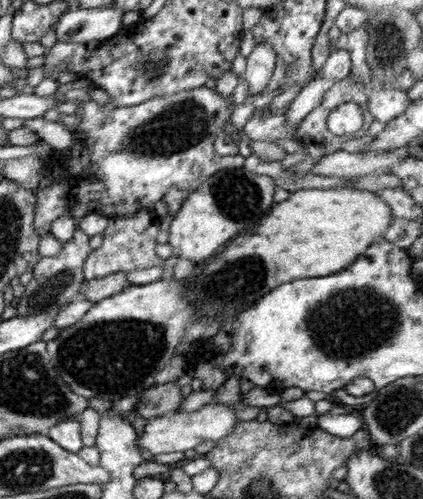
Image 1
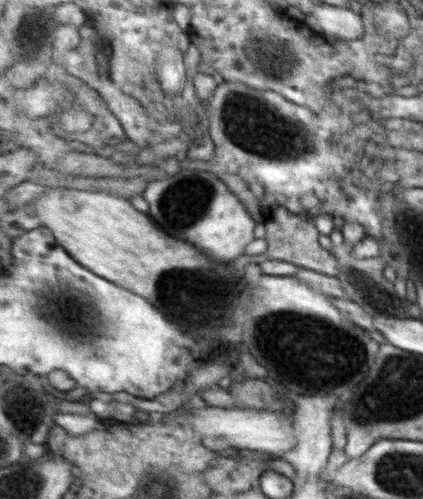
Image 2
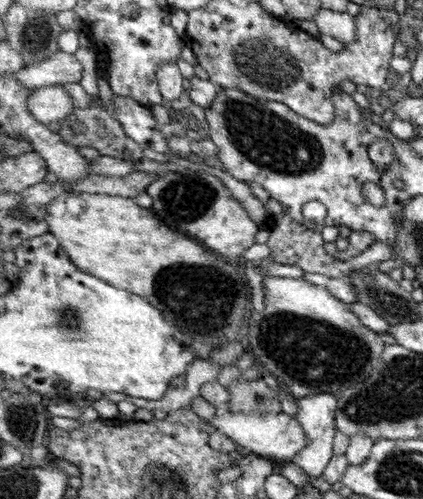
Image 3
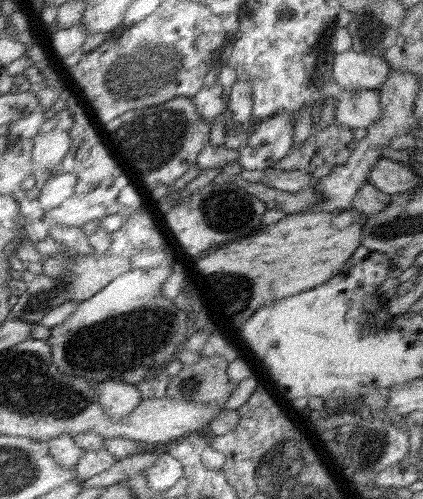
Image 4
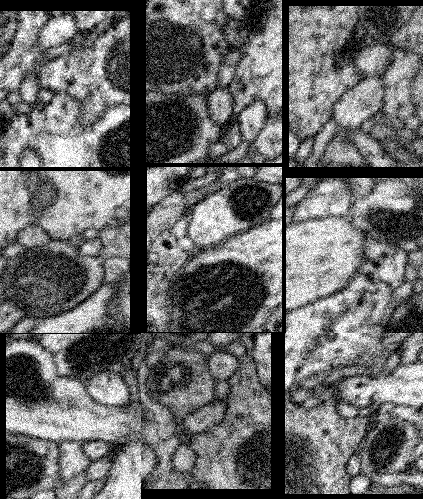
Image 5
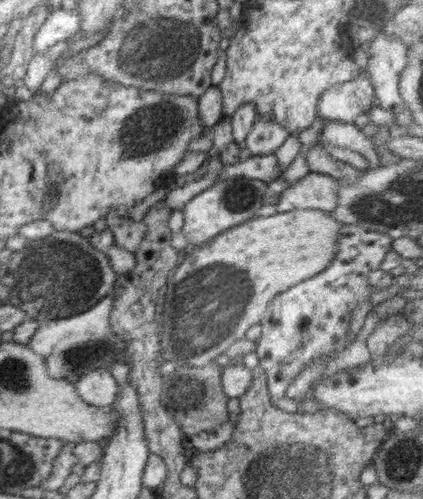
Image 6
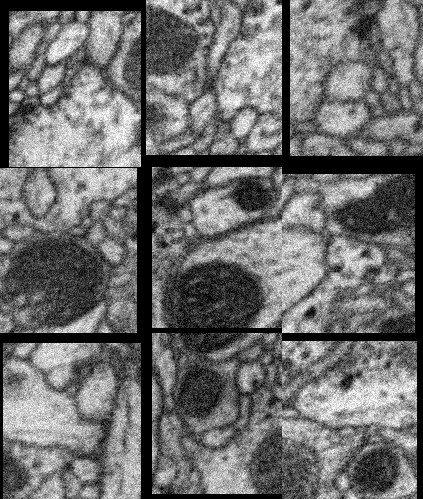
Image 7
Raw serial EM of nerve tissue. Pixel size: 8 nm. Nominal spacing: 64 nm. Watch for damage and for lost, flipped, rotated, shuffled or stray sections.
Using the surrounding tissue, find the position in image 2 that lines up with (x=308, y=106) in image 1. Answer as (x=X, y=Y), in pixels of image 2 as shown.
(x=114, y=106)

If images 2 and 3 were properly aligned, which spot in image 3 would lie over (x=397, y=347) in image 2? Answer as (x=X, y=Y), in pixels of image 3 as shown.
(x=401, y=346)

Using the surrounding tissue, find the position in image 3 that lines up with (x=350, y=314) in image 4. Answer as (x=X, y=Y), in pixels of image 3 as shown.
(x=49, y=300)

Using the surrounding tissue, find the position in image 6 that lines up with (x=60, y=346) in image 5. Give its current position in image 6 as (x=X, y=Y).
(x=52, y=349)

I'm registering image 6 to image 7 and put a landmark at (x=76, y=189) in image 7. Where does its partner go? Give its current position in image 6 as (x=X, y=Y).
(x=87, y=188)

